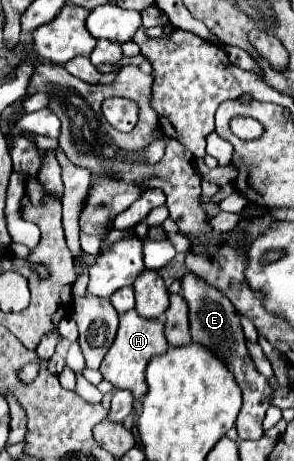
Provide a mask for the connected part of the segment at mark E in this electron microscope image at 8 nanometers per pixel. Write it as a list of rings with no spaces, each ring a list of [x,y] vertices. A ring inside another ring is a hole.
[[[188,272],[182,278],[182,298],[188,302],[188,310],[190,310],[190,334],[192,334],[192,342],[204,346],[206,350],[210,350],[218,360],[222,360],[226,364],[226,368],[234,374],[240,390],[242,390],[242,410],[238,414],[236,420],[236,428],[238,428],[238,436],[240,438],[250,438],[250,440],[258,440],[262,438],[262,420],[266,410],[272,406],[272,392],[274,388],[270,386],[270,382],[256,370],[248,348],[246,348],[246,338],[244,338],[244,330],[240,324],[240,316],[234,308],[234,304],[212,284],[208,284],[206,280],[198,278],[196,274]]]

